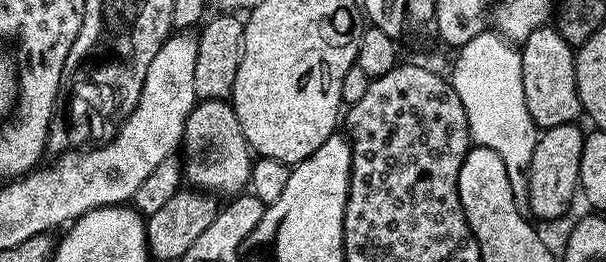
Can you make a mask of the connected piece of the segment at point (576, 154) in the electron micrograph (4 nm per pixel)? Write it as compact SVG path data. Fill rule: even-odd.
M579 123L563 124L543 129L539 133L534 146L534 158L530 158L528 199L526 201L526 208L529 208L527 211L537 221L556 220L559 216L566 215L572 199L578 196L582 146L586 135L585 129L582 130L580 127Z

